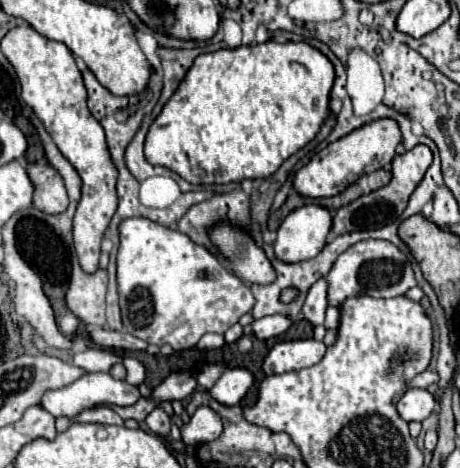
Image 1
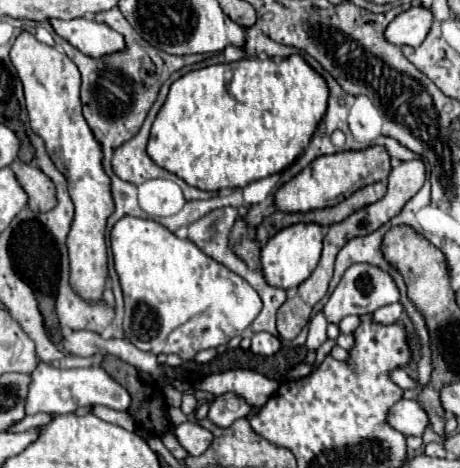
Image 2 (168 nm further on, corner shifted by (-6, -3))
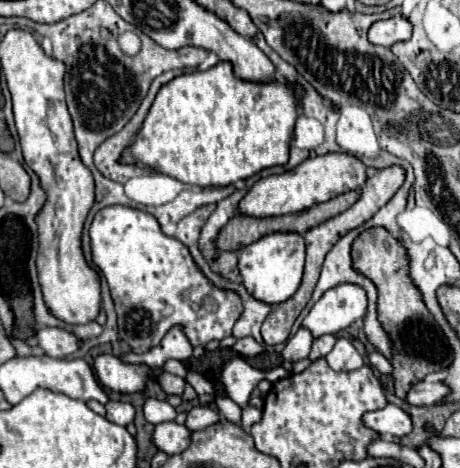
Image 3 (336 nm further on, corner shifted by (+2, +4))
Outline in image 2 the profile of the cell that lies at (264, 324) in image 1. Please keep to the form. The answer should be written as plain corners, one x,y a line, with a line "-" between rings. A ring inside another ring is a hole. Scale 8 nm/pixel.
256,333
252,337
250,351
256,353
256,355
268,357
268,355
274,355
278,349
280,349
280,339
274,337
274,335
270,335
270,333

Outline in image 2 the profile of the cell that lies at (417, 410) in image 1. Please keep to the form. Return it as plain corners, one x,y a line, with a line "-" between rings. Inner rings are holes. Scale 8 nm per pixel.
400,399
392,411
388,411
388,425
402,435
418,435
422,437
426,425
428,425
428,415
426,411
410,399

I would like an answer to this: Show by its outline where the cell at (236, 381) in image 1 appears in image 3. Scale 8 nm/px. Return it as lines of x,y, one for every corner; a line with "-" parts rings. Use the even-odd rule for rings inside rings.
200,404
200,406
194,406
190,412
188,412
188,418
186,418
186,426
194,432
194,430
200,430
200,428
206,428
206,426
212,426
220,420
220,412
216,408
212,408
210,404

